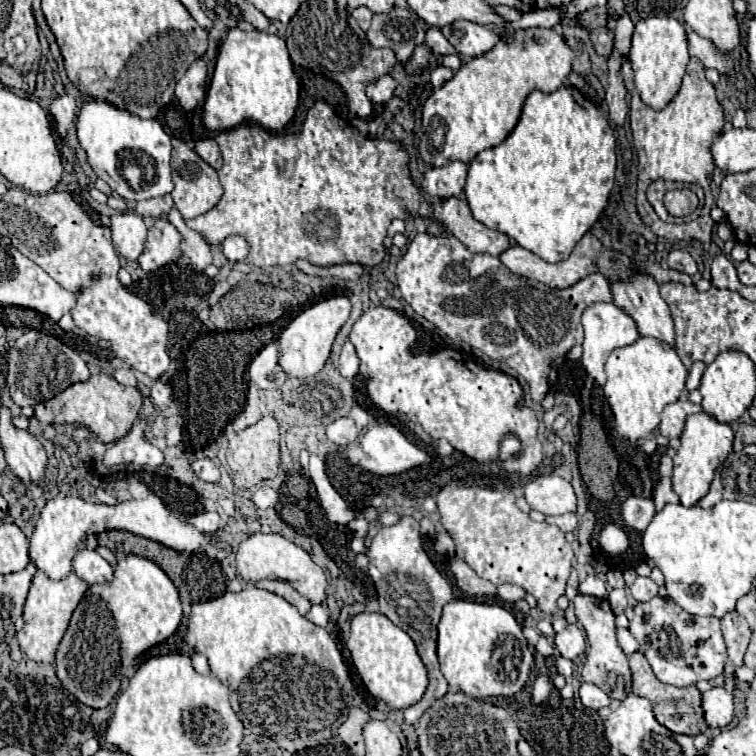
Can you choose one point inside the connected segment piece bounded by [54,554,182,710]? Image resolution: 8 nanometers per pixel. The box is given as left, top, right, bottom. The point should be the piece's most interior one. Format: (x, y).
(114, 623)

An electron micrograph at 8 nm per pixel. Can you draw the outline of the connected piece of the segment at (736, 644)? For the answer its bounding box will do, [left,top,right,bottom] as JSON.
[722,612,750,680]

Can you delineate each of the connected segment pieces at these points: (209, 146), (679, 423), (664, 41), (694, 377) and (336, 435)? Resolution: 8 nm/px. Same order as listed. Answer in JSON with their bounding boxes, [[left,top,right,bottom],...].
[[194,140,222,170],[660,400,702,438],[628,16,690,110],[686,362,706,390],[326,418,360,446]]

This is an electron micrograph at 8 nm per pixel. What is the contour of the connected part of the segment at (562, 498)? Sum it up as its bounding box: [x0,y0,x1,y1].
[524,474,576,516]

